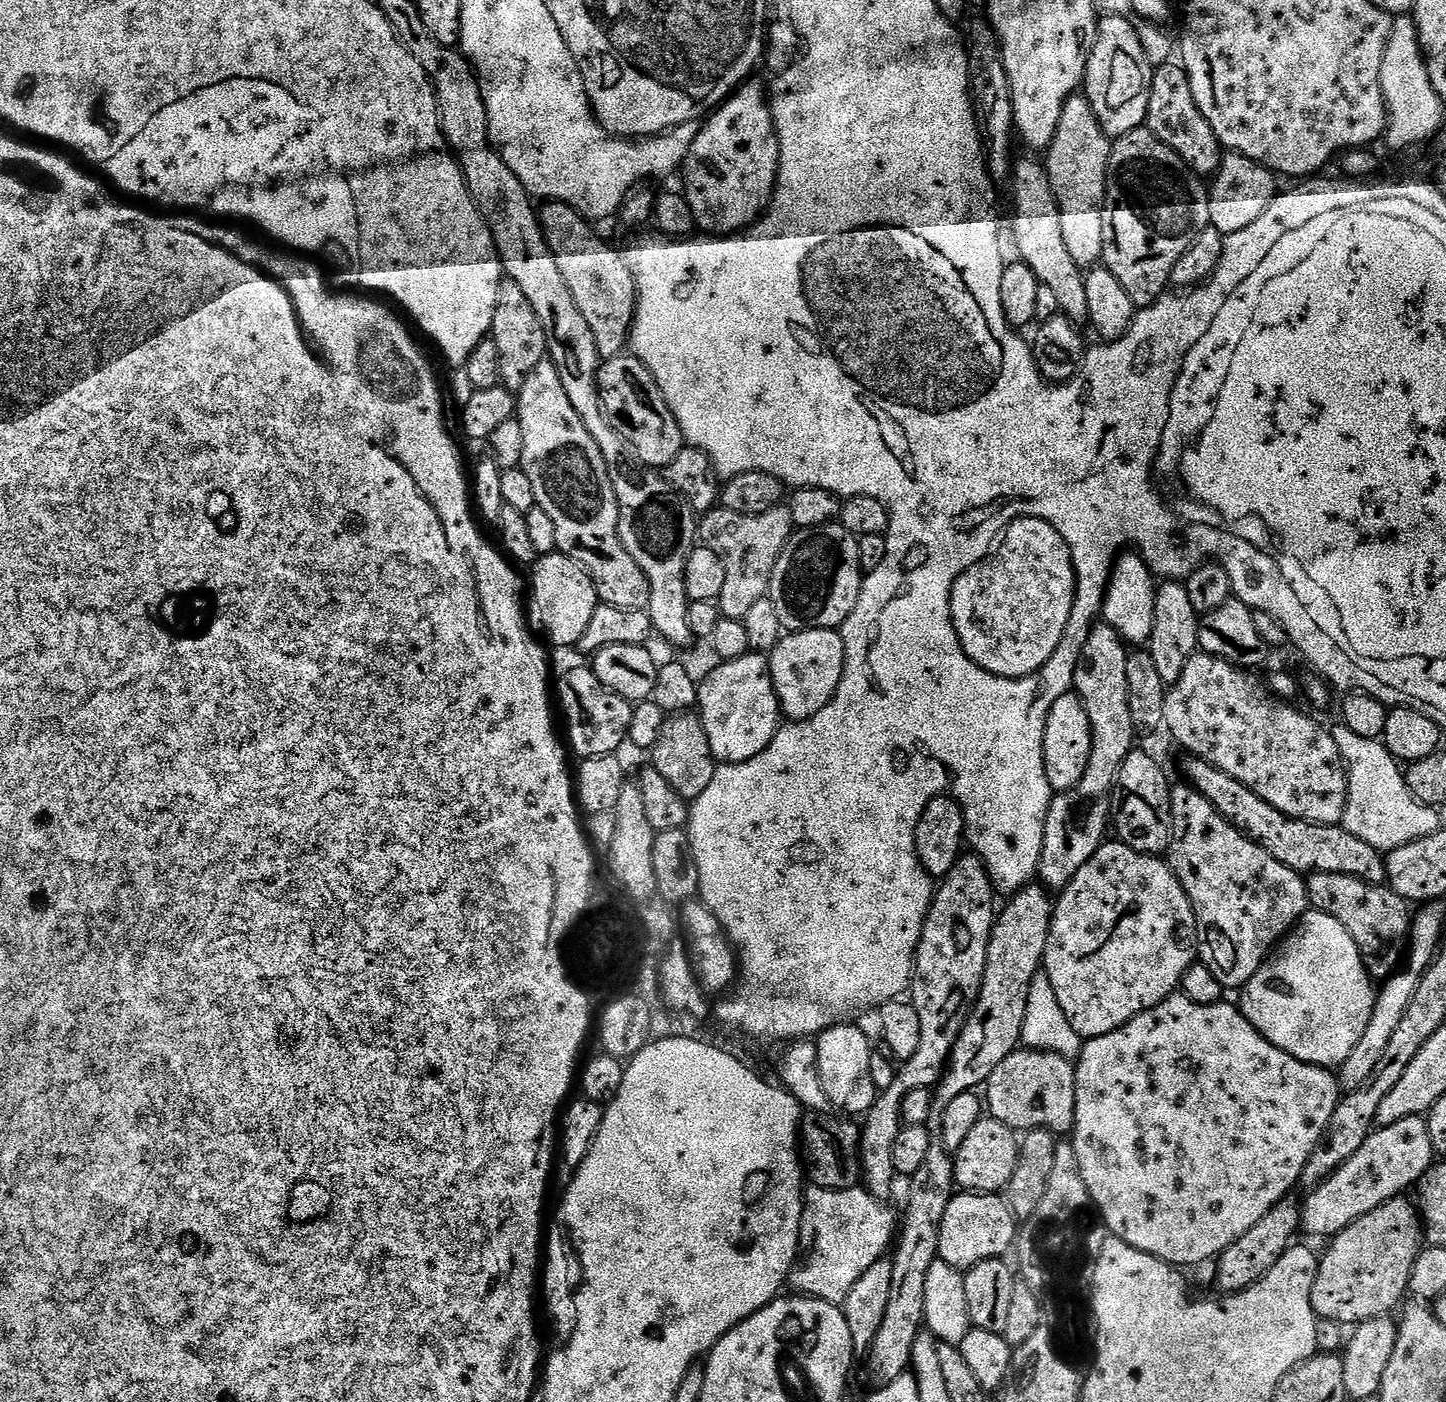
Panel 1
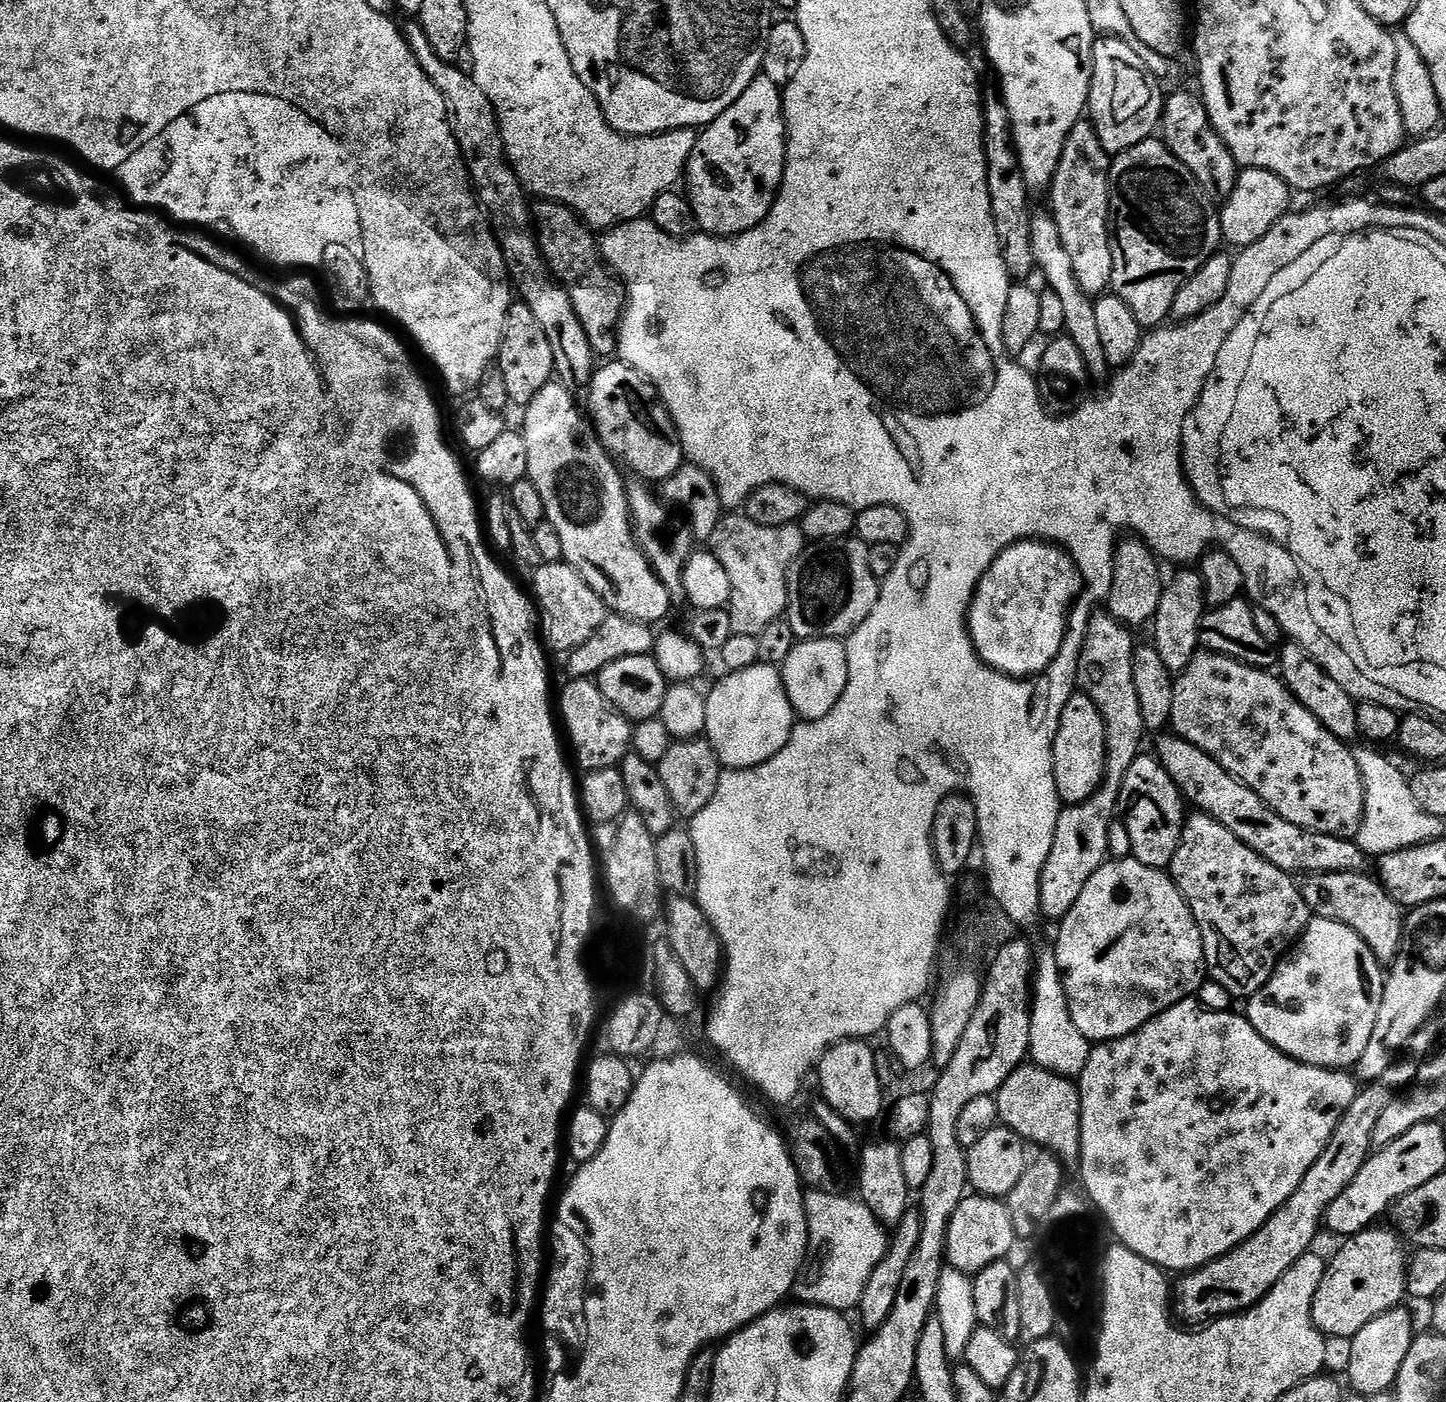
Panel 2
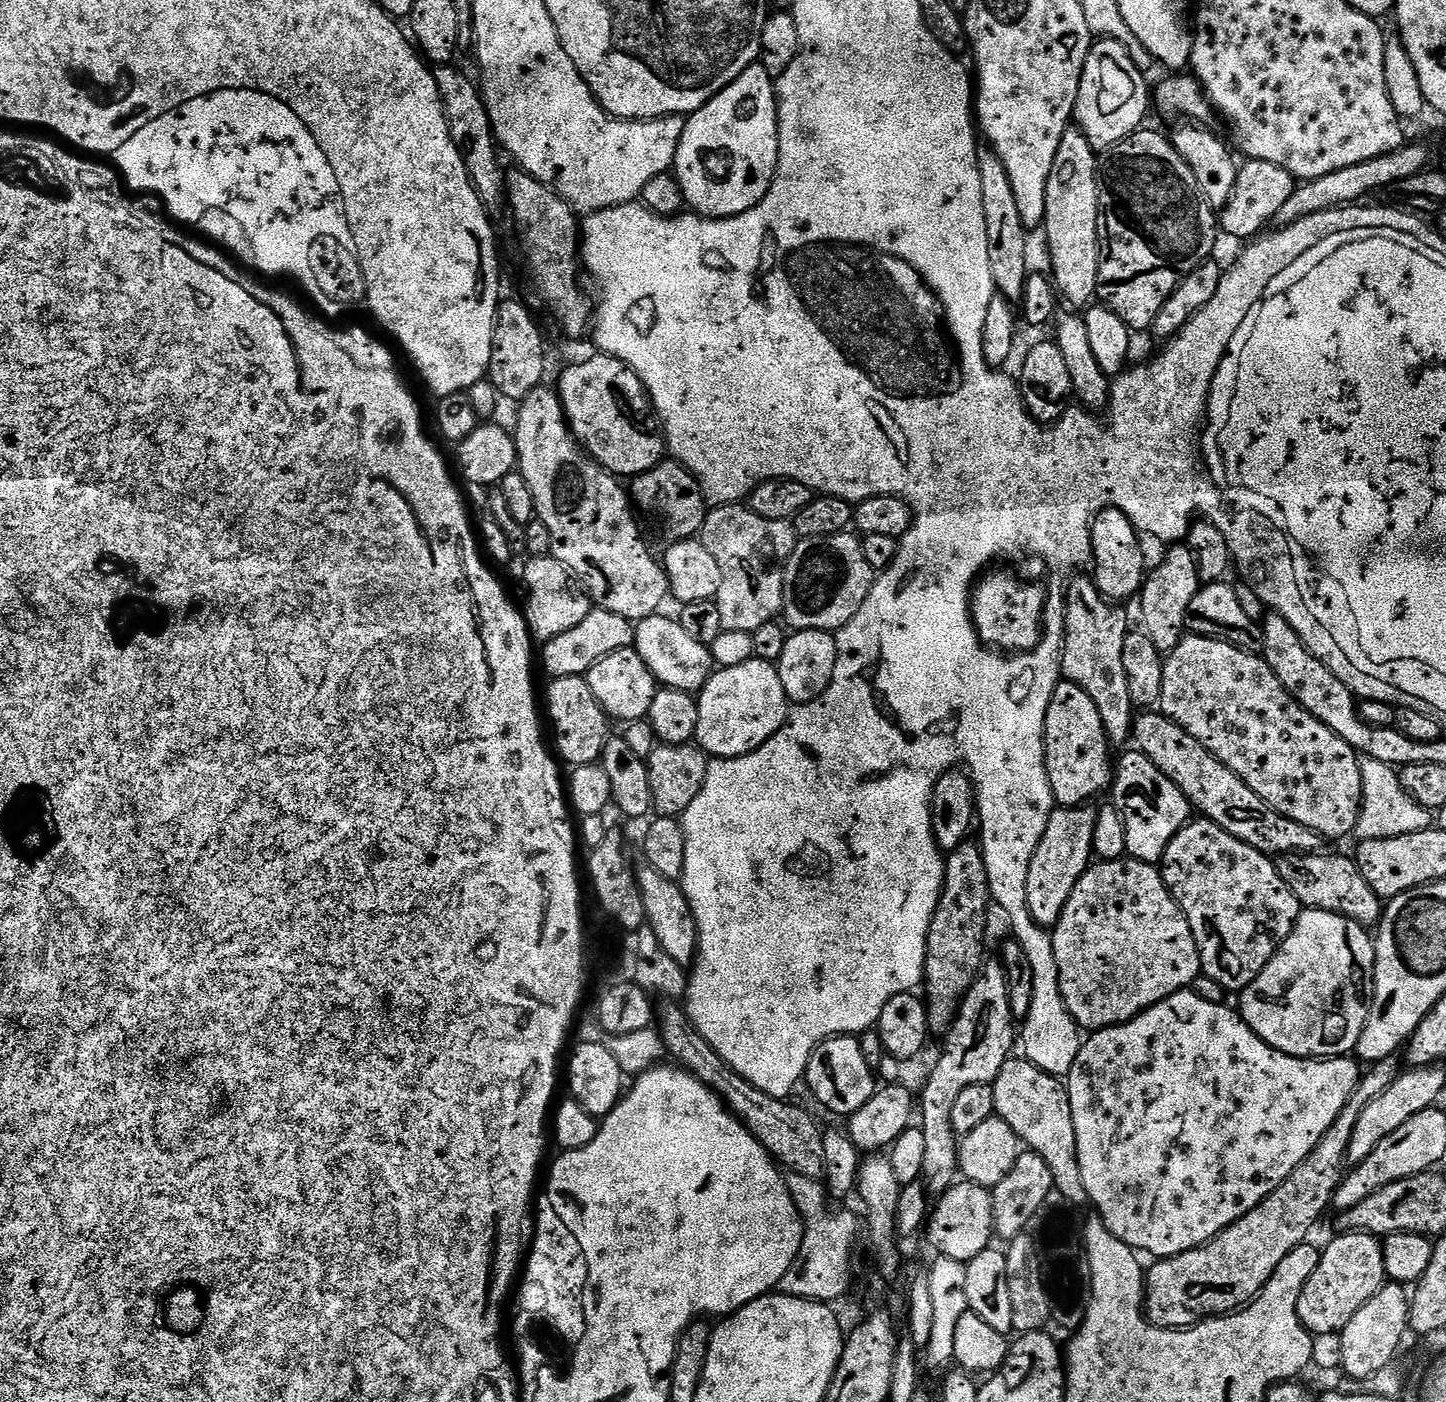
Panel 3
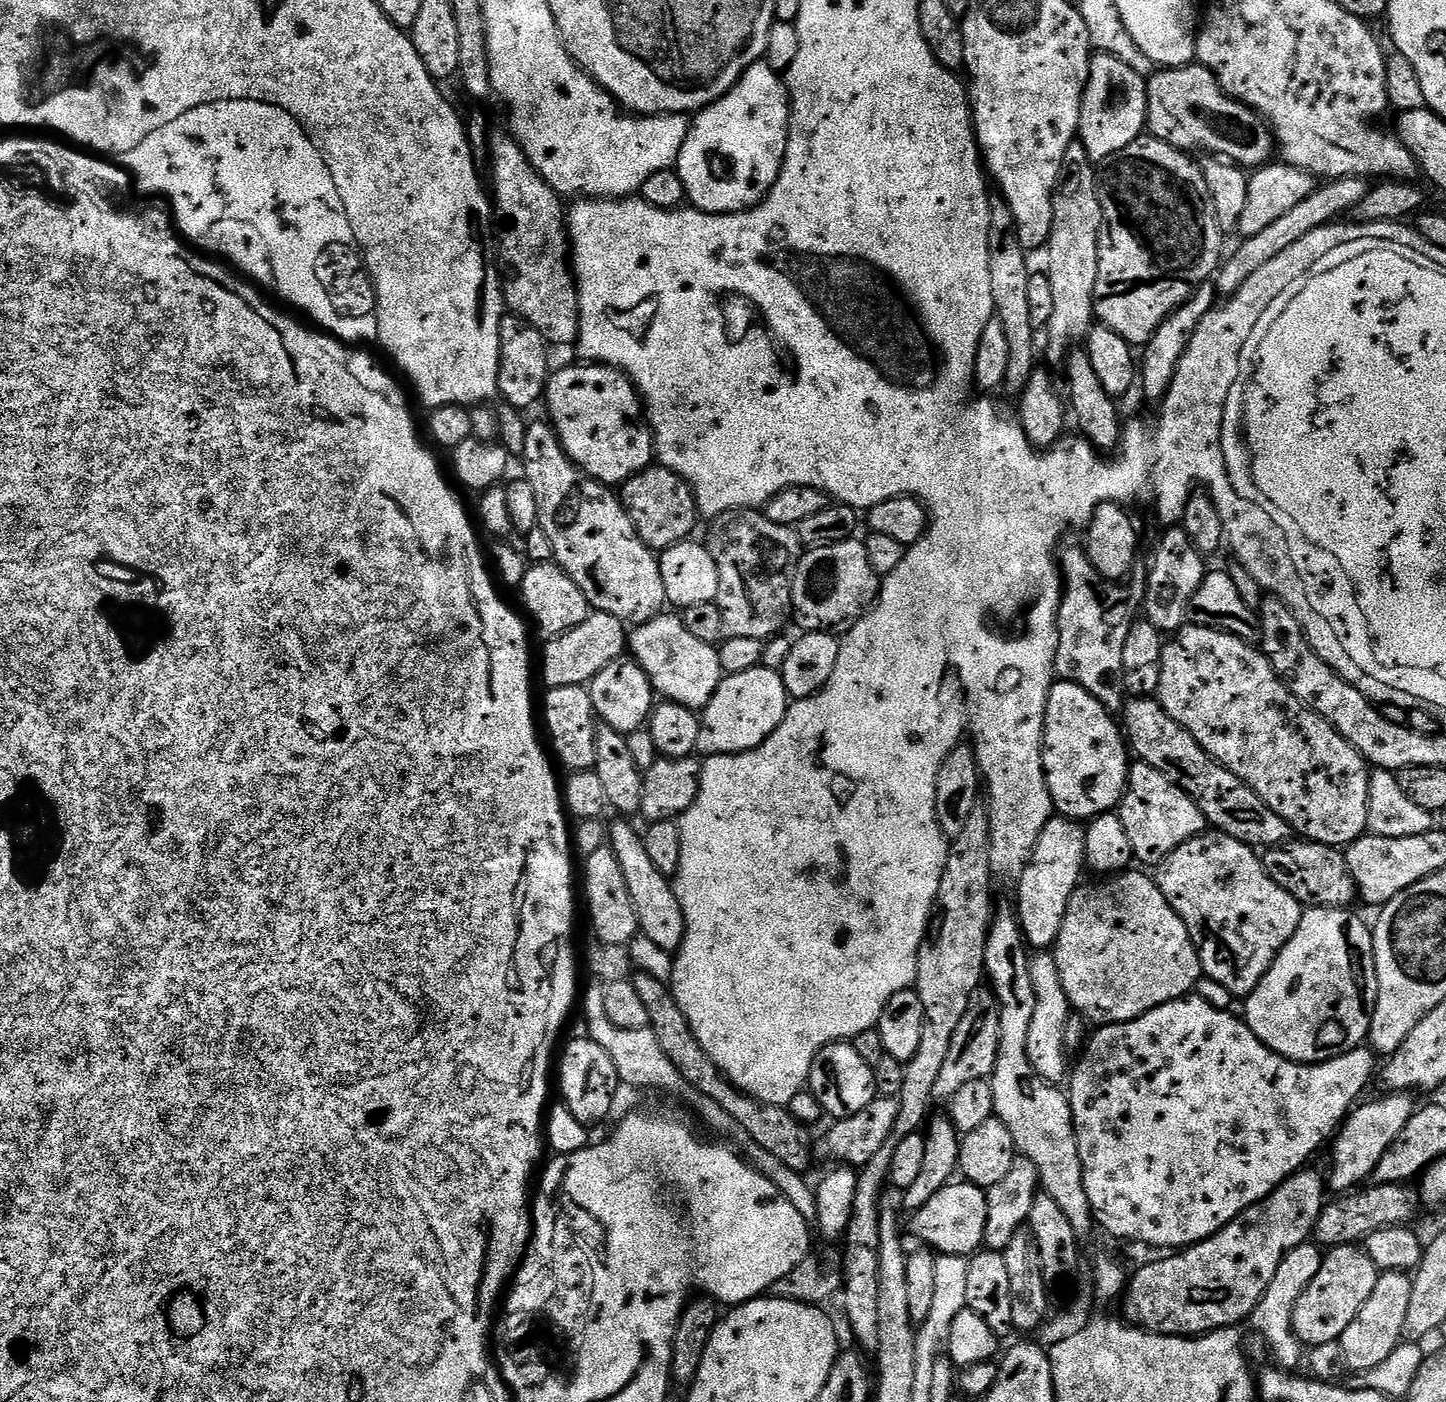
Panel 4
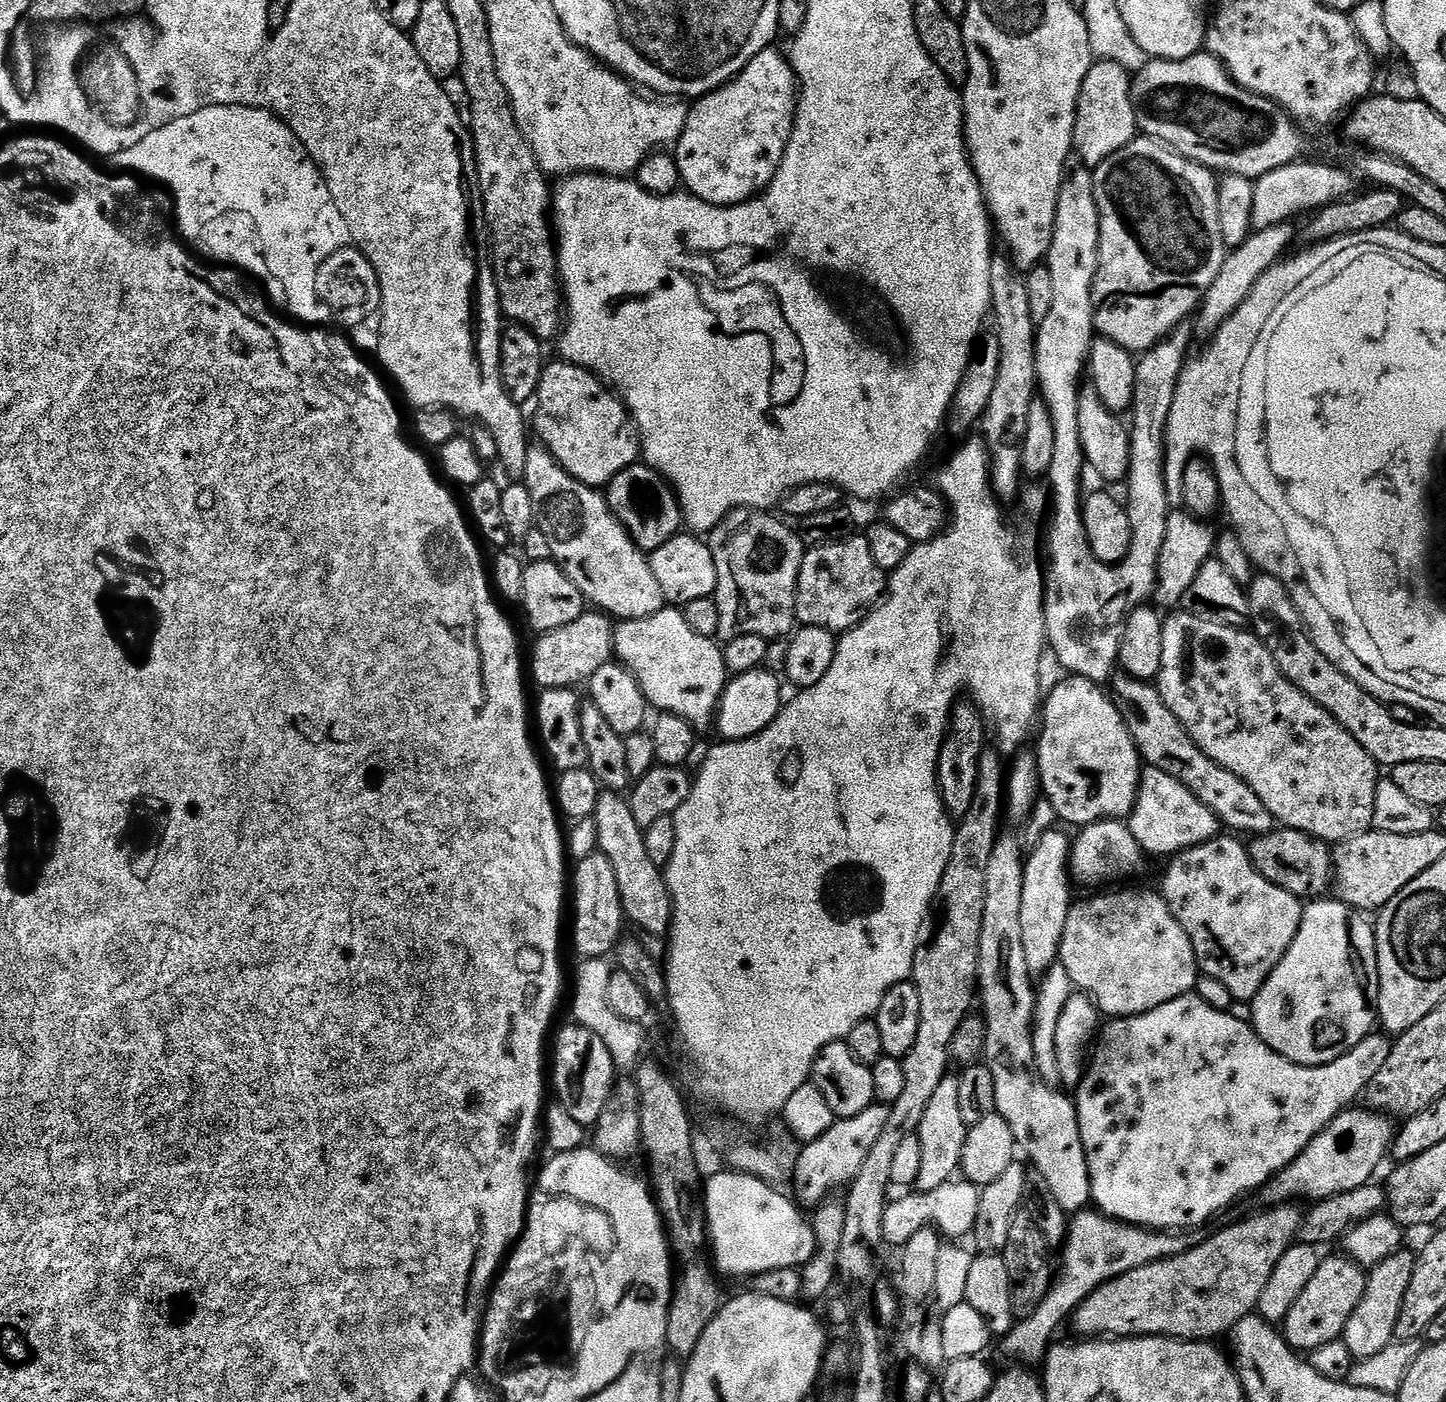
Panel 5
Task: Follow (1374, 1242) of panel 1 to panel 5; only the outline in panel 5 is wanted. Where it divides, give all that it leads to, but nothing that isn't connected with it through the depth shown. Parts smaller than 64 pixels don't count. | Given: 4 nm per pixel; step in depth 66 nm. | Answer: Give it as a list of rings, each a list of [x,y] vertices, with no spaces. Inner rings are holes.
[[[1325,1255],[1314,1278],[1306,1282],[1306,1290],[1298,1294],[1294,1306],[1290,1306],[1290,1310],[1284,1315],[1282,1321],[1284,1341],[1300,1354],[1311,1354],[1328,1343],[1339,1341],[1346,1330],[1346,1322],[1350,1322],[1350,1314],[1354,1314],[1358,1302],[1362,1302],[1367,1281],[1368,1272],[1347,1256]]]

